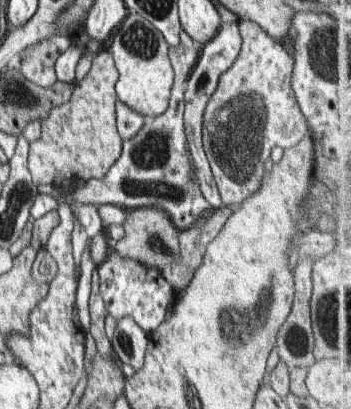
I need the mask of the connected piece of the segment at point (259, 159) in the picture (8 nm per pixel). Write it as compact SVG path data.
M240 20L238 28L243 36L241 51L235 63L219 78L217 89L205 108L205 123L203 123L204 150L215 183L224 205L234 208L259 189L271 147L293 147L309 135L308 123L292 88L294 59L286 54L286 45L267 35L255 21Z

